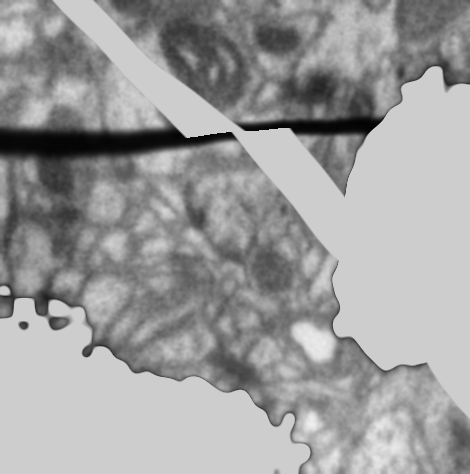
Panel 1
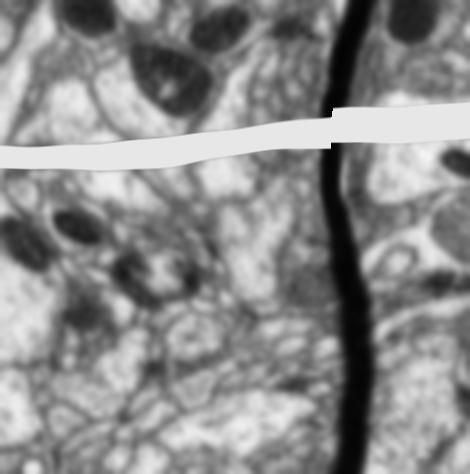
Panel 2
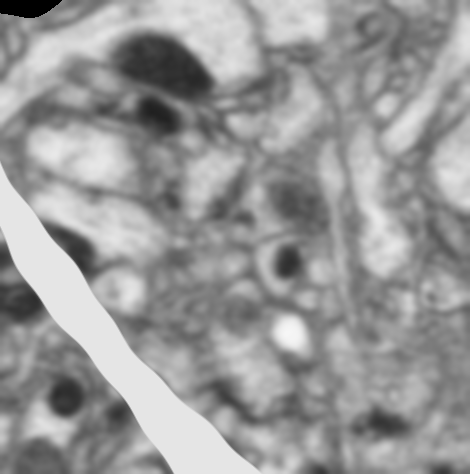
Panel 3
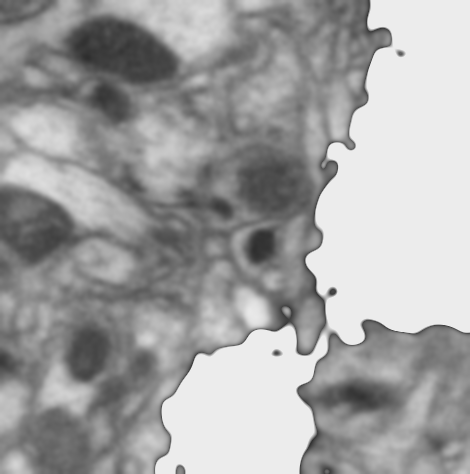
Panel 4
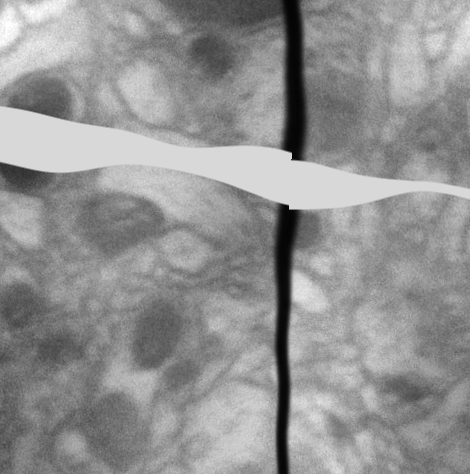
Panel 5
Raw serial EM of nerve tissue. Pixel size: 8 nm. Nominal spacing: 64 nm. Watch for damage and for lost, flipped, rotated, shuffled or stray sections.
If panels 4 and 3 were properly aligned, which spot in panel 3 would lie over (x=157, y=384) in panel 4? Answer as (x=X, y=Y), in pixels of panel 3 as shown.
(x=131, y=429)

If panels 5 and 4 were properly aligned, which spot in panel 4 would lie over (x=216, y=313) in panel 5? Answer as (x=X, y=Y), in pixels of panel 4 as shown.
(x=143, y=326)

